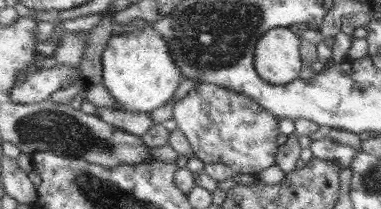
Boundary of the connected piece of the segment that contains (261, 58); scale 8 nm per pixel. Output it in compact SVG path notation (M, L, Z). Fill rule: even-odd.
M288 27L271 28L257 42L252 57L255 71L263 81L285 85L299 78L302 67L301 38Z

